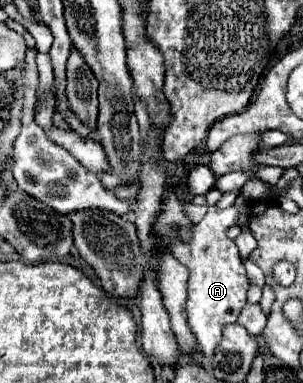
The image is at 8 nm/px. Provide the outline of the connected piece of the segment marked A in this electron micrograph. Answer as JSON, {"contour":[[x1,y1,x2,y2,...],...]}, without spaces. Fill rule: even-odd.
{"contour":[[238,195,236,203,228,209,208,207,206,217,192,227,192,241,182,243,176,241,170,251,172,255,188,267,190,279,188,279,188,325,198,341,198,347,206,361,212,361,214,351,222,339,222,327,226,323,234,323,238,319,238,313,246,305,246,291,250,287,246,271,244,271,244,259,240,257,240,251,232,239,228,239,226,231,232,225,232,219,238,219,242,209,248,209,250,199,244,195]]}

